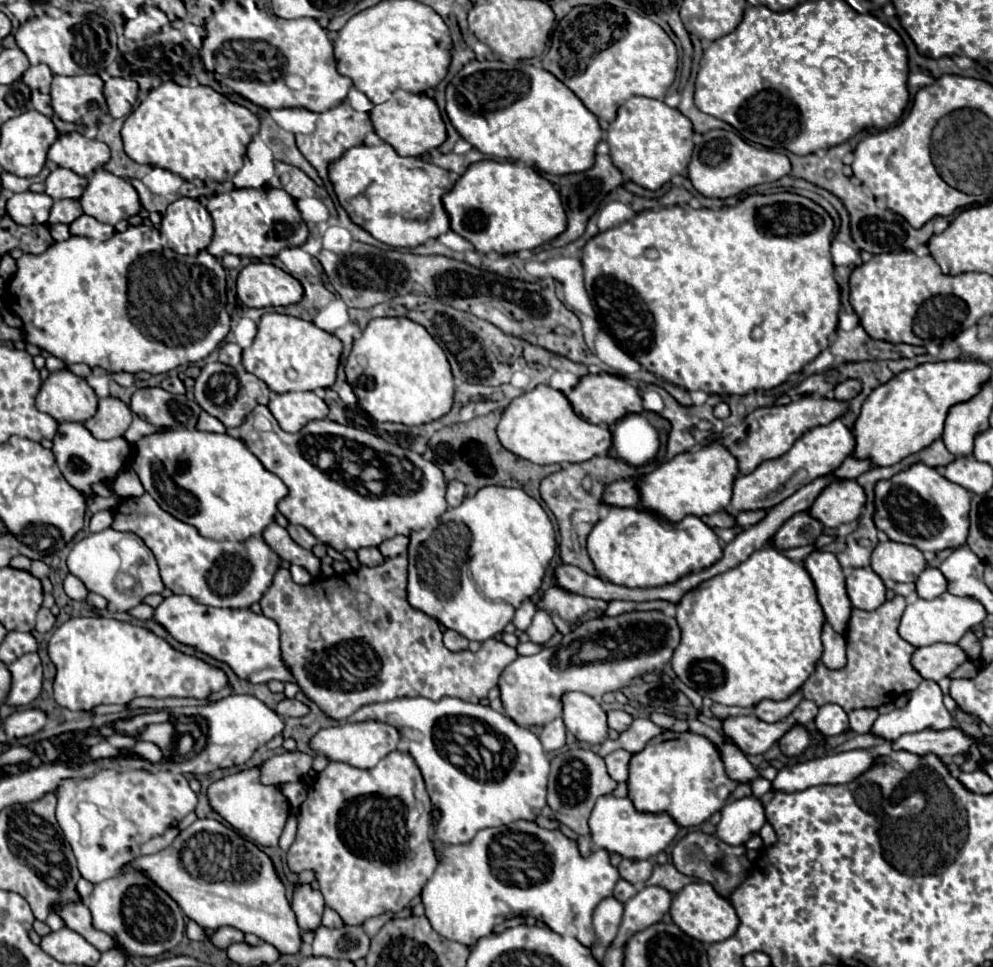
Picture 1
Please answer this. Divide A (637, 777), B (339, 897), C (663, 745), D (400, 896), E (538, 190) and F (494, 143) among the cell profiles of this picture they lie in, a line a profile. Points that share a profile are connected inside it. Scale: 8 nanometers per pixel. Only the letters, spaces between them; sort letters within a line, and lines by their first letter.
A C
B D
E
F

